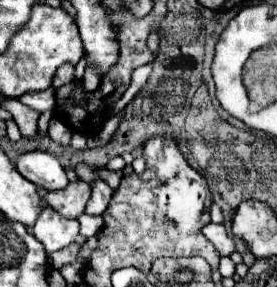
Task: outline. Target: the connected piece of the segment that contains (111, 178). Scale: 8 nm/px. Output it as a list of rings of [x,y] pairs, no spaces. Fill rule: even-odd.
[[[99,167],[97,173],[99,173],[99,177],[101,177],[111,189],[115,189],[115,187],[121,183],[121,179],[123,179],[123,173],[121,173],[121,171],[109,171],[109,169],[105,169],[105,167]]]

